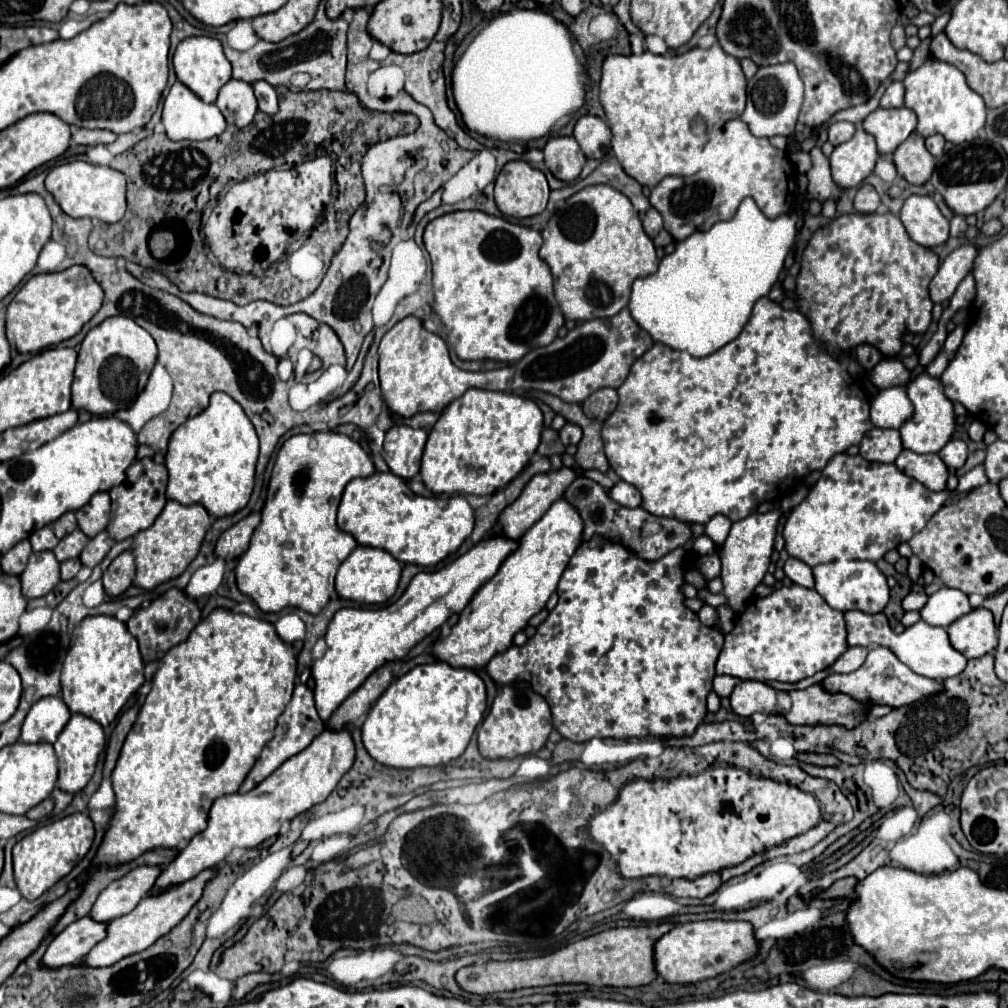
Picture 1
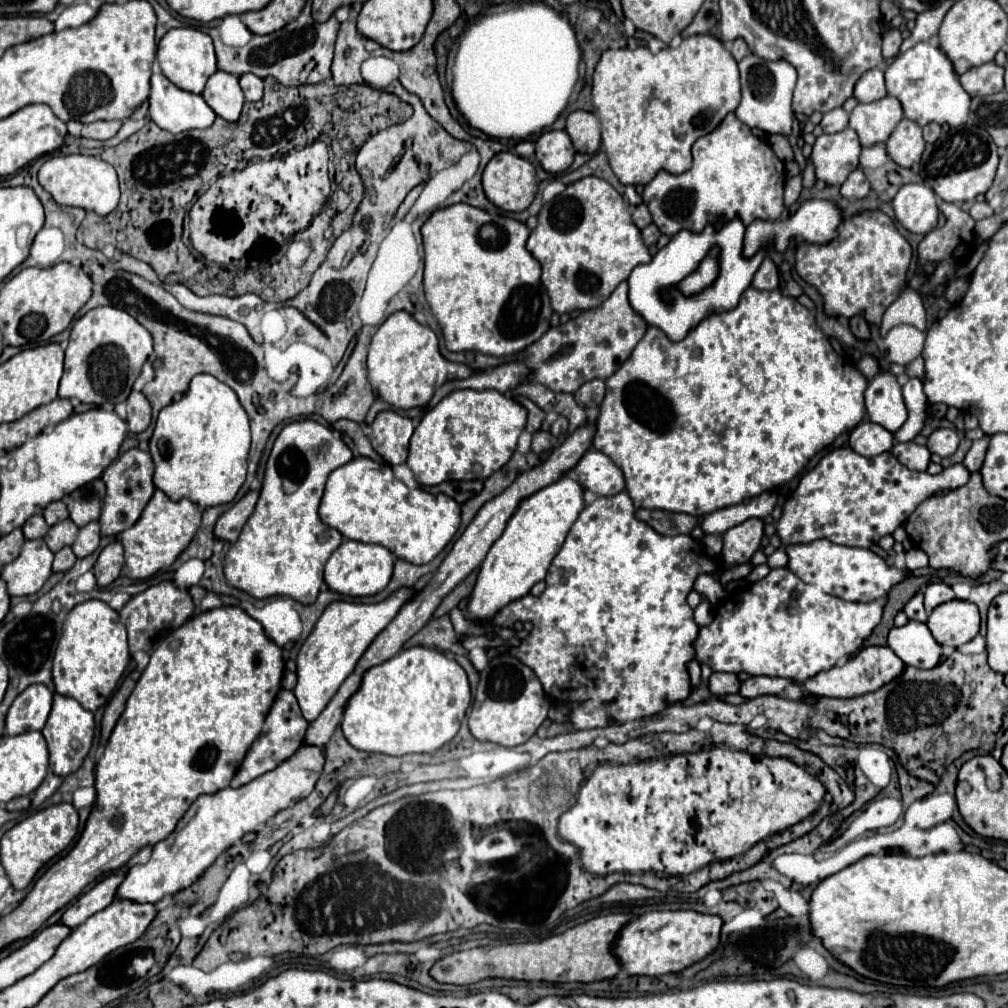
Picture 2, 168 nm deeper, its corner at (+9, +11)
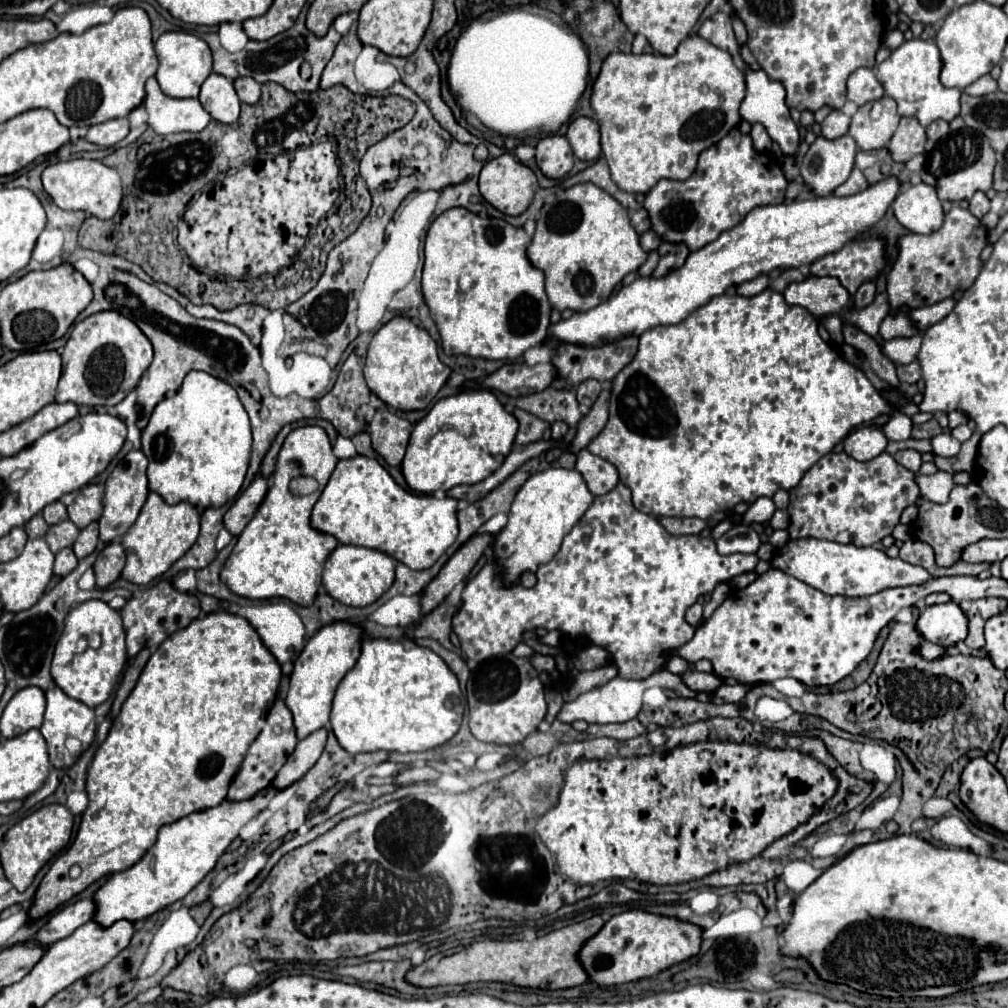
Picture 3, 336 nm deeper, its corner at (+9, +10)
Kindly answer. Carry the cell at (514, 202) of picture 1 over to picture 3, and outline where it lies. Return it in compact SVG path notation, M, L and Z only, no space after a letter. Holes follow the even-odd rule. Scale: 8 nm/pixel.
M512 154L488 160L480 172L482 196L496 210L508 216L522 214L530 206L536 190L536 174Z

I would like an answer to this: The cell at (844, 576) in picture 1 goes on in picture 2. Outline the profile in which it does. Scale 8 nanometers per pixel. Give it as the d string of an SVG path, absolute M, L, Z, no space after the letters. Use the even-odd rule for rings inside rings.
M818 539L812 543L796 543L784 547L788 555L788 569L796 573L804 583L820 585L824 593L840 597L844 601L874 601L878 597L884 597L896 583L906 579L906 569L890 567L880 555L876 555L870 549L858 549L858 547L844 547L836 545L828 539Z

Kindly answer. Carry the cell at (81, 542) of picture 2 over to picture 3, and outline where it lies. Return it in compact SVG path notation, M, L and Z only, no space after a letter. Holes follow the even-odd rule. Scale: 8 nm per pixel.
M92 522L80 530L80 536L72 548L78 558L86 558L96 550L96 544L98 544L98 522Z

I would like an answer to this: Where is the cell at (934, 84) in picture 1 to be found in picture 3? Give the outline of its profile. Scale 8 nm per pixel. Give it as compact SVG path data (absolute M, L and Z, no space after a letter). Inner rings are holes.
M912 38L906 40L902 46L898 46L890 58L886 58L878 66L878 80L882 82L886 94L896 100L898 114L900 116L914 116L920 120L922 126L928 126L934 120L954 120L960 114L960 88L946 88L940 82L942 72L942 58L940 50L932 40L920 40Z

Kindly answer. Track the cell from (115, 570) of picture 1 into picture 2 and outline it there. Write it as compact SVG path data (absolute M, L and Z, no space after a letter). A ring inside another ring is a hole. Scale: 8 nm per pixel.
M114 541L110 545L106 545L102 551L100 551L100 557L94 565L94 575L96 575L96 581L100 587L106 587L110 585L118 575L120 575L120 569L124 565L124 551L122 551L122 543L120 541Z

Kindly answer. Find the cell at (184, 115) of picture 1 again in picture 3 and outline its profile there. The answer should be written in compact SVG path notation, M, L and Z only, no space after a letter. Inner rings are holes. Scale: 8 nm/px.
M154 76L146 82L144 108L148 110L148 124L162 136L174 132L202 132L212 120L200 100L166 96Z

